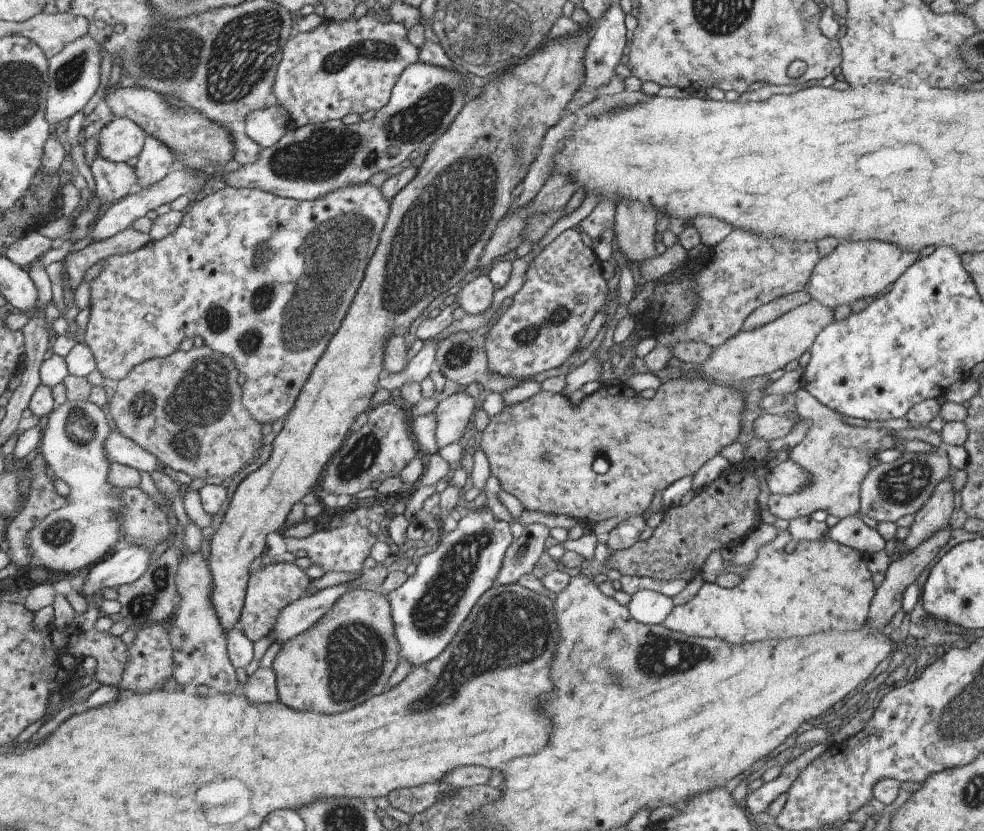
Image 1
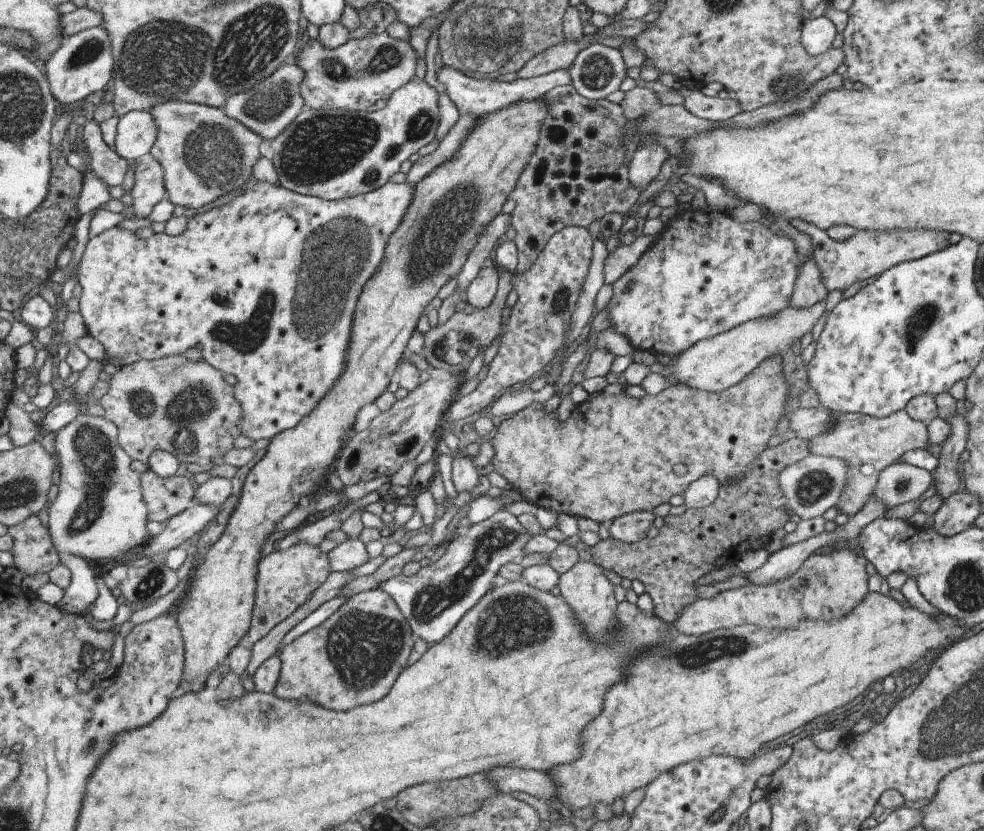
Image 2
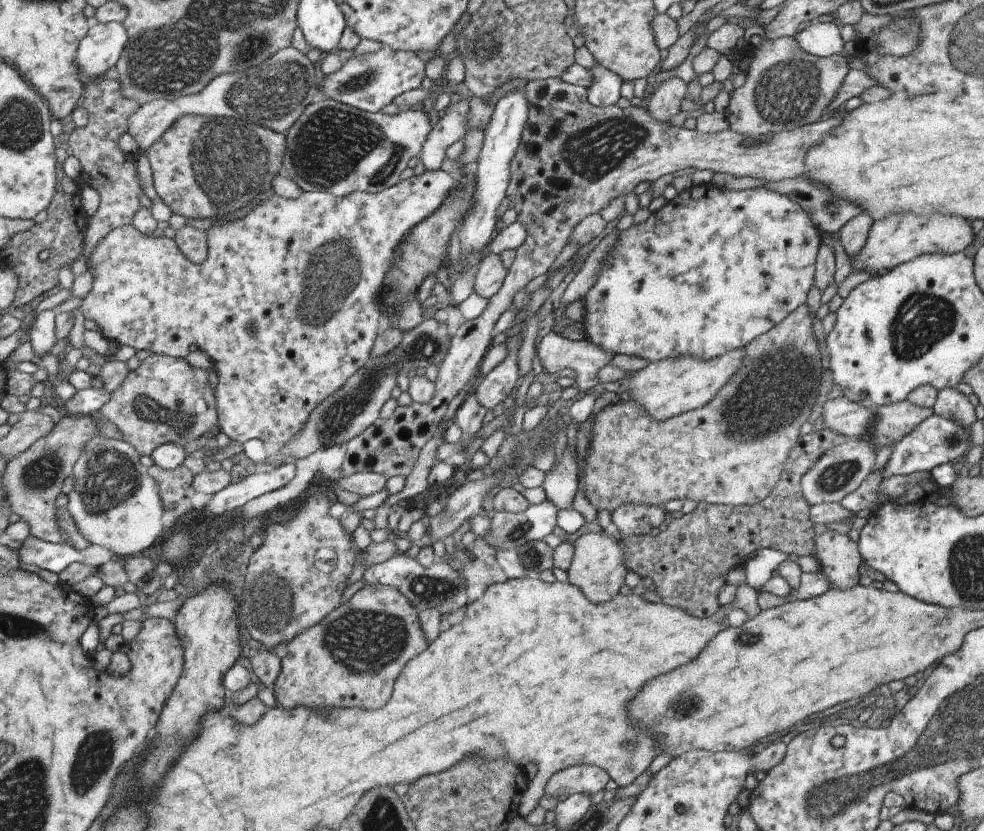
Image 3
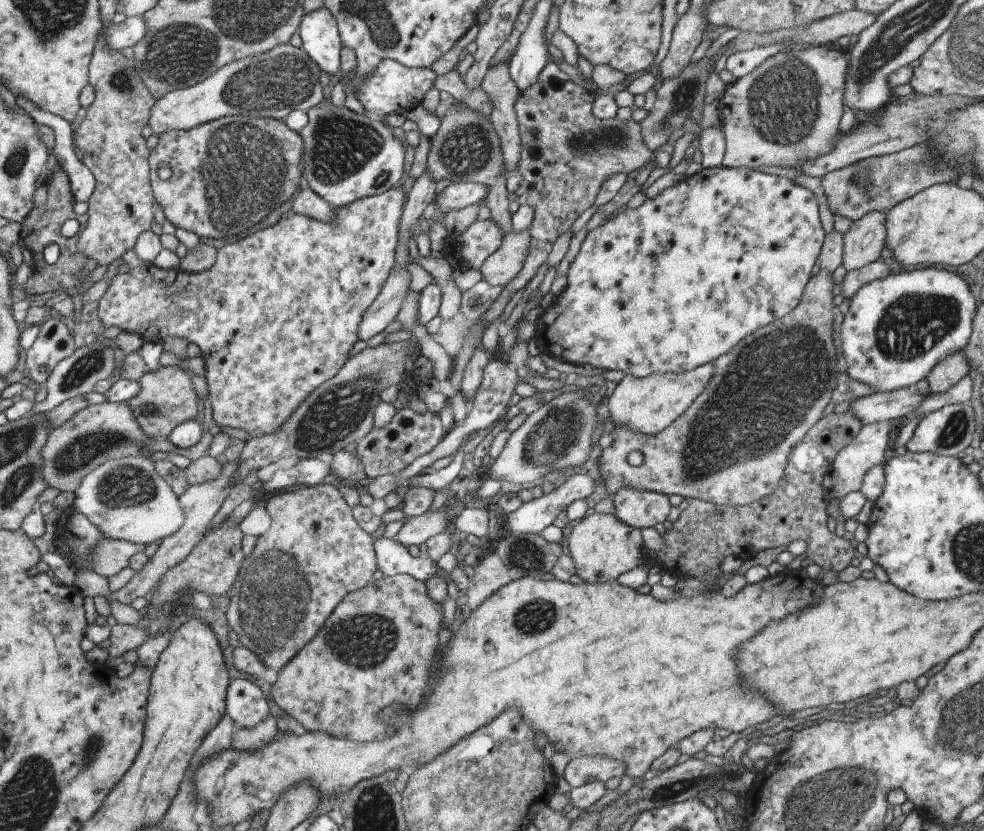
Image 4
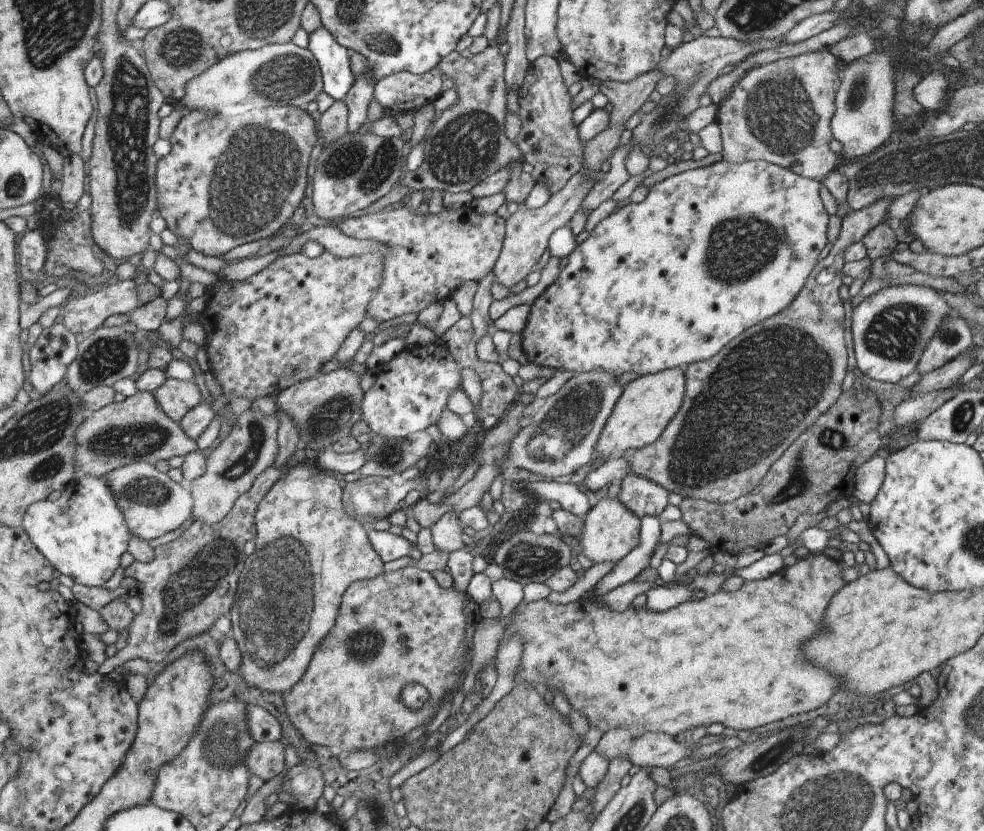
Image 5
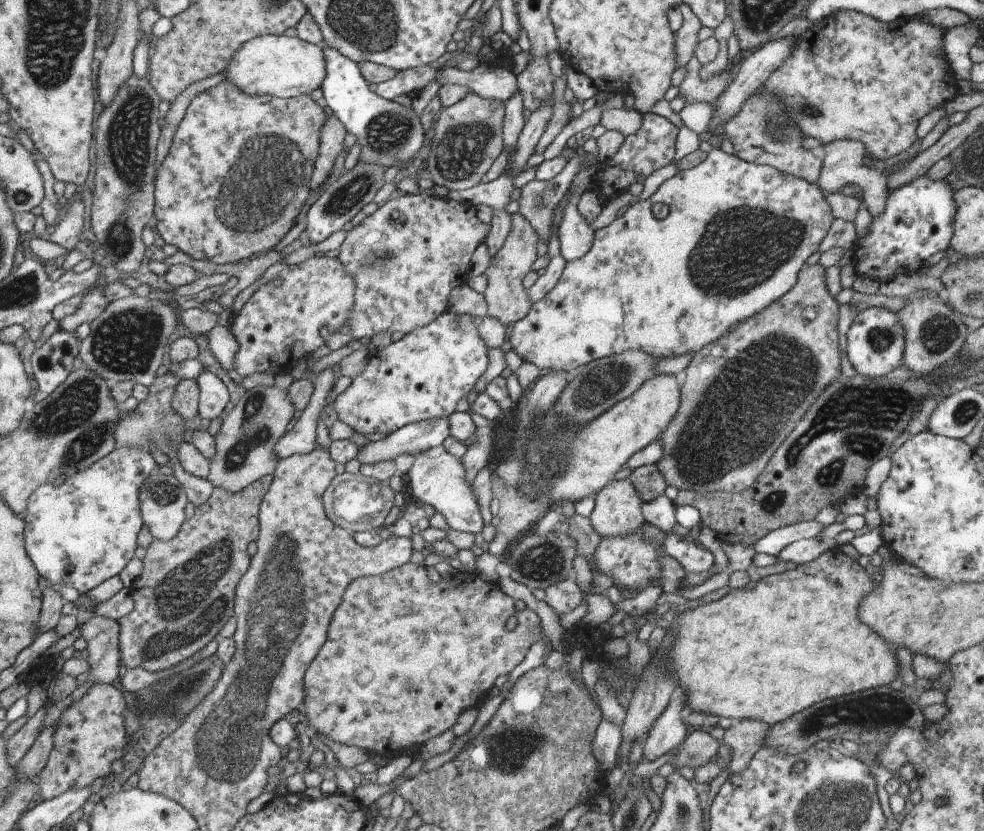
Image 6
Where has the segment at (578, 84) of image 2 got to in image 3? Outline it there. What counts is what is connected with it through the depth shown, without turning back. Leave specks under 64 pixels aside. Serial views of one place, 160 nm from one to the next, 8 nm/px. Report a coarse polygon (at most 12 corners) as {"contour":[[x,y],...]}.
{"contour":[[599,62],[589,72],[587,101],[597,108],[616,105],[621,78]]}

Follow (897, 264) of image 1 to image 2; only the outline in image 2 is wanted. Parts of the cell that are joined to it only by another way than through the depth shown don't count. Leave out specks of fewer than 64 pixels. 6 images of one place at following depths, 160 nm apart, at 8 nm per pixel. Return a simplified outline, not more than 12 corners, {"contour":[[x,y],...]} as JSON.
{"contour":[[803,221],[825,294],[945,248],[947,234],[855,231]]}

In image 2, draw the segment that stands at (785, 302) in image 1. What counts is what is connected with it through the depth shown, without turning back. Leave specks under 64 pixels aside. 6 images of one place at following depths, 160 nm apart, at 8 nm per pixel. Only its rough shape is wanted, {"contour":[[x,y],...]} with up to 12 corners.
{"contour":[[812,256],[800,268],[788,300],[805,308],[825,298]]}

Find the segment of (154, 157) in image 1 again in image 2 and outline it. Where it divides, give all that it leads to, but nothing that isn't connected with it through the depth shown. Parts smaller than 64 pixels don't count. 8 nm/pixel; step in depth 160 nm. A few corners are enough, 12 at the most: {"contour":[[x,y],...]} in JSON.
{"contour":[[149,153],[135,161],[131,208],[147,217],[165,197],[161,166]]}

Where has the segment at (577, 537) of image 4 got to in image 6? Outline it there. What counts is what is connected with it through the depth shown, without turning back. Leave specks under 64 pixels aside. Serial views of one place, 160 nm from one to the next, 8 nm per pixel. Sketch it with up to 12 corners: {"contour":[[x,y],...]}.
{"contour":[[628,477],[605,484],[589,522],[599,537],[644,524]]}

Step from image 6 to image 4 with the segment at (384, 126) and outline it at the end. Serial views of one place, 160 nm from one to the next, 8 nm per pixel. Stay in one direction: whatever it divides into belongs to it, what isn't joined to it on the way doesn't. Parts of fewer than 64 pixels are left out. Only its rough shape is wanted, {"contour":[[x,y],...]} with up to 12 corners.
{"contour":[[321,4],[297,27],[302,49],[326,74],[340,69],[342,42]]}

